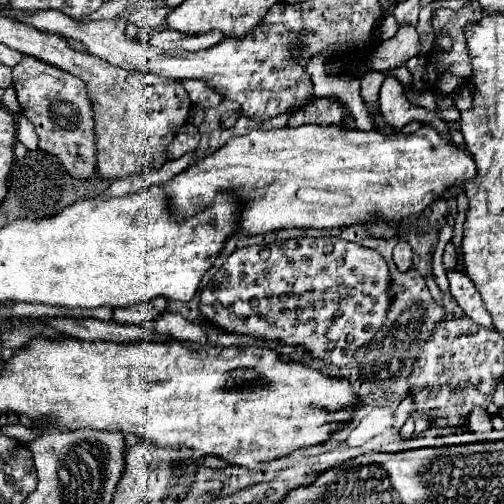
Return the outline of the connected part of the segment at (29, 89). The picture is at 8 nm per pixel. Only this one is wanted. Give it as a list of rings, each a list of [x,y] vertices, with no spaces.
[[[25,55],[13,67],[13,87],[21,103],[21,113],[37,131],[39,149],[55,155],[69,175],[77,179],[95,175],[95,123],[85,83],[63,69]]]

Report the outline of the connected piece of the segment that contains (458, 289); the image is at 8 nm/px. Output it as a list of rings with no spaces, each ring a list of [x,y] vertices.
[[[447,269],[447,277],[451,283],[451,295],[459,303],[459,307],[465,311],[465,315],[469,319],[473,319],[477,325],[481,325],[485,329],[493,329],[491,315],[485,311],[485,307],[481,303],[481,295],[475,289],[473,281],[467,277],[467,273],[463,273],[459,269]]]

